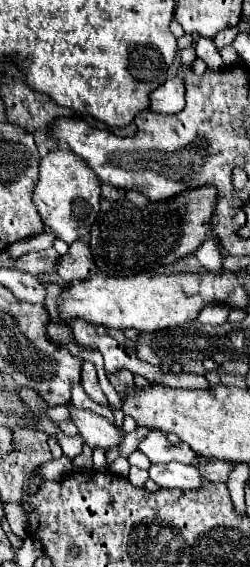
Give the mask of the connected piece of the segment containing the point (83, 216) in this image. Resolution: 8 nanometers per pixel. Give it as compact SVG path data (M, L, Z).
M56 149L40 161L40 179L34 189L34 205L42 217L46 229L54 231L58 239L72 245L84 239L94 225L100 211L100 181L82 159L72 155L72 151Z

